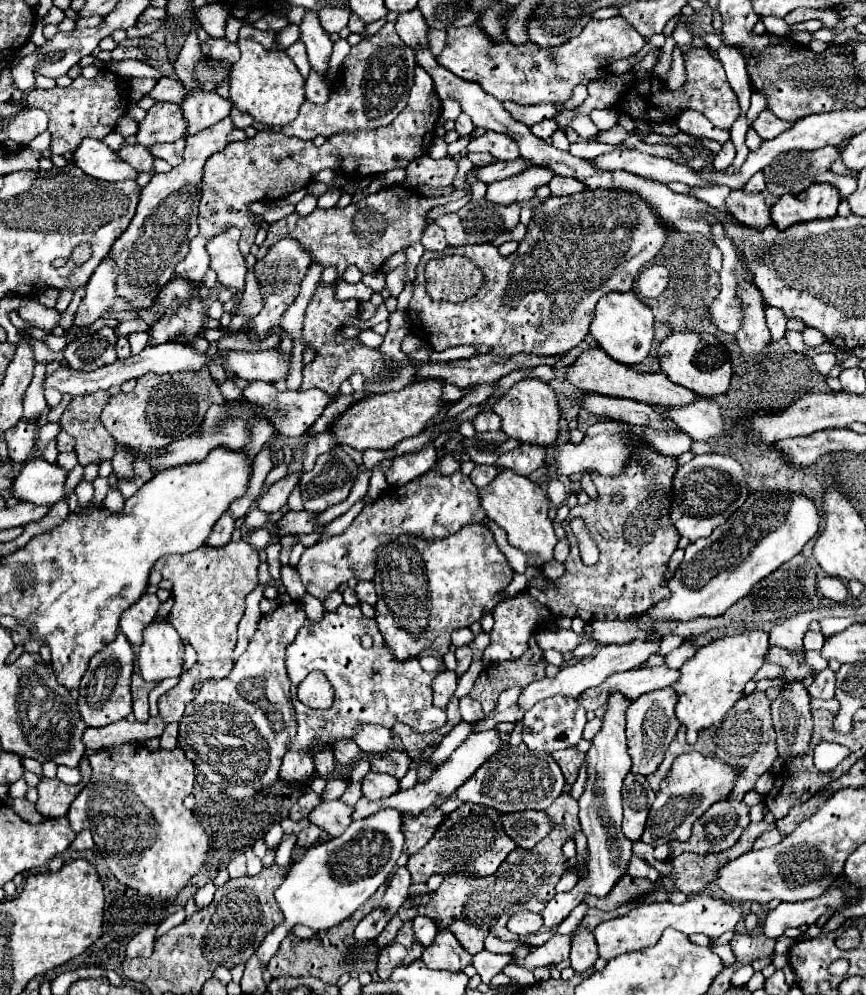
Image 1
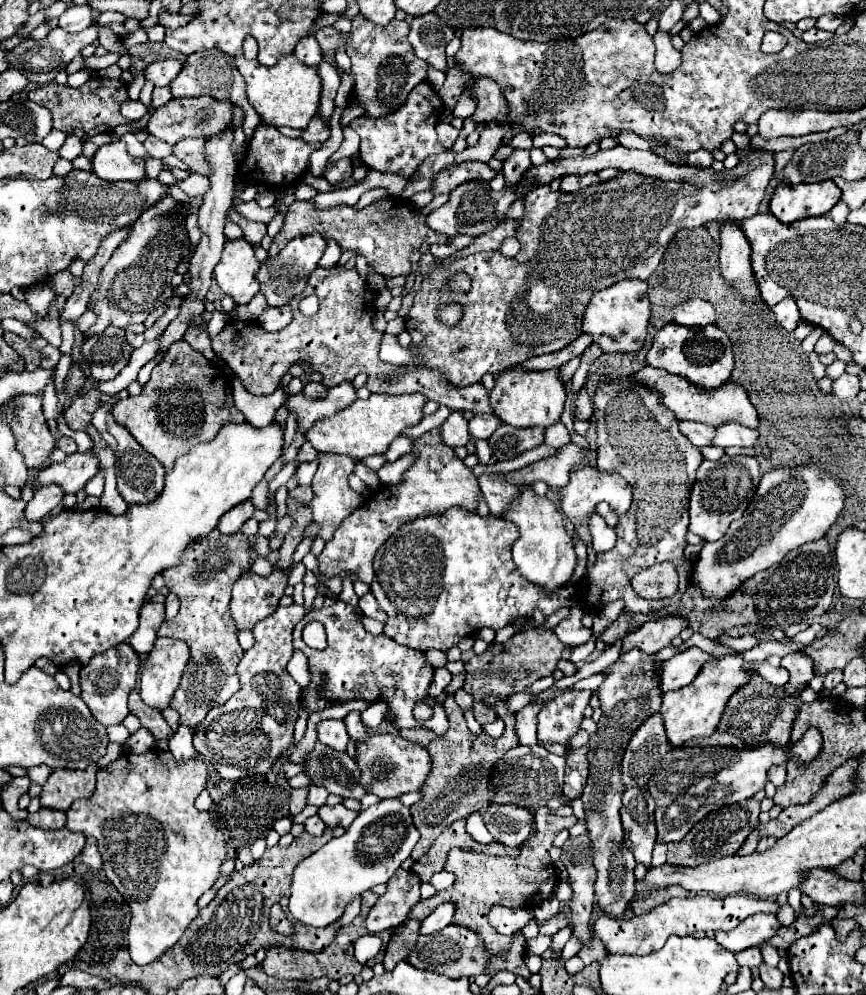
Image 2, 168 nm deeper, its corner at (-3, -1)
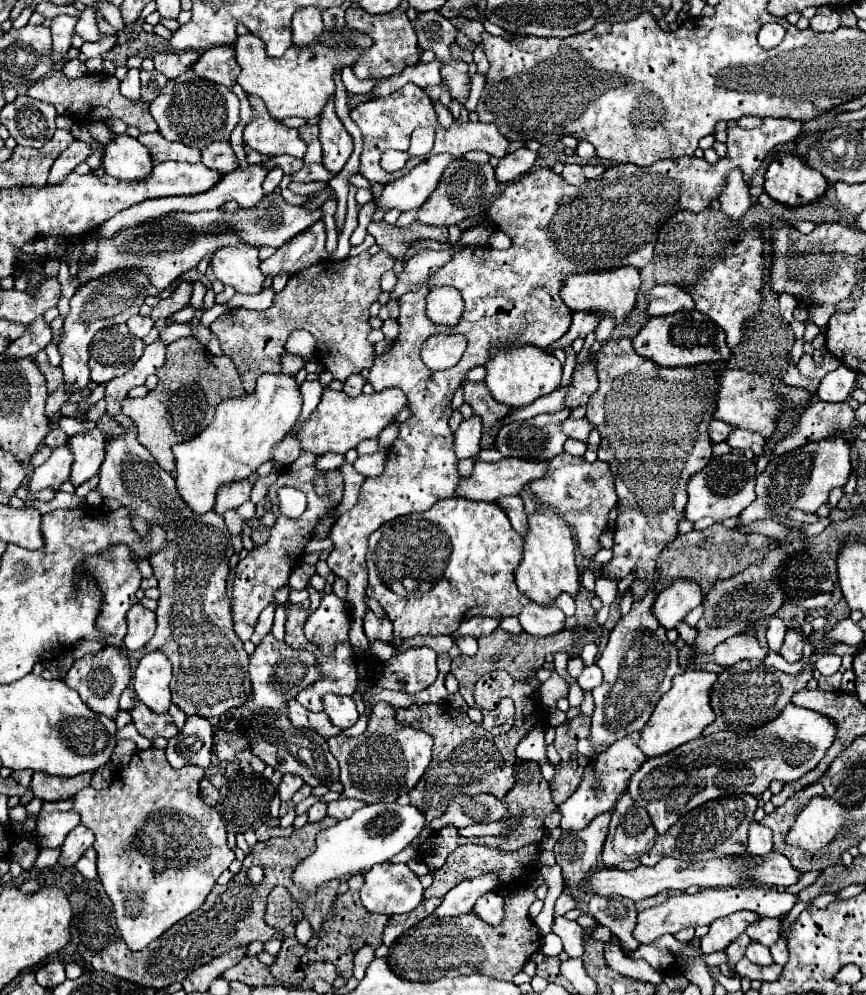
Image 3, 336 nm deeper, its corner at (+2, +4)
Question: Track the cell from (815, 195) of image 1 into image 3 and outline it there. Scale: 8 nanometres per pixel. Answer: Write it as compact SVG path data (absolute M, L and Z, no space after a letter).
M781 152L767 168L765 172L765 192L779 204L789 206L789 208L797 208L797 206L807 206L811 202L817 202L825 192L827 192L827 178L823 178L823 174L815 172L813 168L809 168L799 156L795 154L785 154Z

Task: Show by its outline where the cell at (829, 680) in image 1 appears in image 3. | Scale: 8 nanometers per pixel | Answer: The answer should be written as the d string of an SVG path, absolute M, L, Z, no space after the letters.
M827 654L827 656L821 656L817 662L815 662L815 668L821 672L821 676L833 676L841 666L841 658L835 656L835 654Z

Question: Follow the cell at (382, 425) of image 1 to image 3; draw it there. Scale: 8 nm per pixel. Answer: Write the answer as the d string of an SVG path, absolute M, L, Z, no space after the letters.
M387 388L383 392L373 392L369 396L359 394L357 398L349 398L345 392L325 390L319 406L313 410L313 414L305 420L303 428L297 432L297 440L301 442L303 450L313 452L317 456L325 452L345 454L359 442L375 438L387 424L395 422L395 416L403 408L407 408L407 396L399 388Z

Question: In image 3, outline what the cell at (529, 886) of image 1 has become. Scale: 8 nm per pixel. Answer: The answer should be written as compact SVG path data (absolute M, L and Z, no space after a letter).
M469 844L469 846L459 846L455 848L449 856L447 862L443 864L441 870L435 870L435 878L433 884L423 892L423 898L439 898L445 896L447 890L451 890L453 886L457 886L461 880L465 878L477 878L477 876L485 876L485 874L495 874L499 878L499 884L493 892L501 892L501 890L513 890L515 886L531 886L533 882L533 856L539 852L539 844L531 844L531 846L523 846L517 852L501 852L497 848L487 848L487 846L477 846L477 844Z

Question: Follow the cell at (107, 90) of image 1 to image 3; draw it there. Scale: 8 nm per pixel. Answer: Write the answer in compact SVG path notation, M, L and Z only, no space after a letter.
M61 70L51 72L45 78L39 78L29 90L27 96L37 98L41 102L47 102L55 106L57 114L71 118L73 122L79 124L89 124L89 122L105 122L109 118L119 118L127 126L137 126L141 132L155 132L157 124L149 114L149 104L147 102L129 102L119 94L119 80L109 74L85 74L81 78L67 78Z

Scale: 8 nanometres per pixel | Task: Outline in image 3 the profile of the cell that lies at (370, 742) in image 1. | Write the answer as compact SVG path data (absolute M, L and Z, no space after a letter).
M327 694L323 698L323 706L325 706L329 720L339 728L351 728L359 720L359 712L351 696Z

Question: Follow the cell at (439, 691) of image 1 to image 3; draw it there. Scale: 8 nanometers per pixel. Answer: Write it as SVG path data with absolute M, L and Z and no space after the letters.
M427 646L411 648L405 654L383 662L377 682L389 690L417 694L435 682L439 672L435 658L437 654Z

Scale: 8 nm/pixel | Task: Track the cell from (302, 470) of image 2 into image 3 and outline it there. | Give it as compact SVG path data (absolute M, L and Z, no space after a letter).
M323 454L315 460L315 468L317 470L337 470L341 468L345 462L345 458L341 454Z

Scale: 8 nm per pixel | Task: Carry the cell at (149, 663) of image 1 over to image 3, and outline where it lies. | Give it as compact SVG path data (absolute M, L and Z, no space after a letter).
M161 650L147 652L139 660L133 678L133 690L137 698L143 704L147 704L155 714L163 714L171 706L169 682L171 682L169 658Z

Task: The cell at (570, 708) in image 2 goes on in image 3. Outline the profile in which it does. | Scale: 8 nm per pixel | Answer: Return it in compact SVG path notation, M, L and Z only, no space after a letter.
M593 664L581 672L581 676L577 678L577 684L581 686L581 690L593 690L595 686L601 684L601 680L603 680L603 674L601 674L599 666Z

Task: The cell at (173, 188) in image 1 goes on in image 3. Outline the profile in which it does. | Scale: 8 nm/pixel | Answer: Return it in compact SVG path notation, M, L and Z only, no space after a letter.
M119 270L115 274L105 274L103 278L93 278L91 282L83 284L77 288L75 296L71 298L71 312L65 318L65 336L59 342L59 354L61 354L61 370L63 370L63 386L59 386L55 392L49 394L47 398L47 418L53 412L59 412L63 402L69 400L71 392L85 390L89 384L89 344L91 338L95 336L97 330L113 326L113 324L123 324L131 316L139 314L139 308L145 304L145 298L151 294L151 282L143 270Z

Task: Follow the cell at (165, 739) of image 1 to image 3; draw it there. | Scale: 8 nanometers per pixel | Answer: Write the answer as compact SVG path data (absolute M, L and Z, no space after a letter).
M189 716L179 734L169 740L169 746L165 750L167 760L173 768L183 768L187 764L207 768L211 762L211 742L211 722L199 716Z

